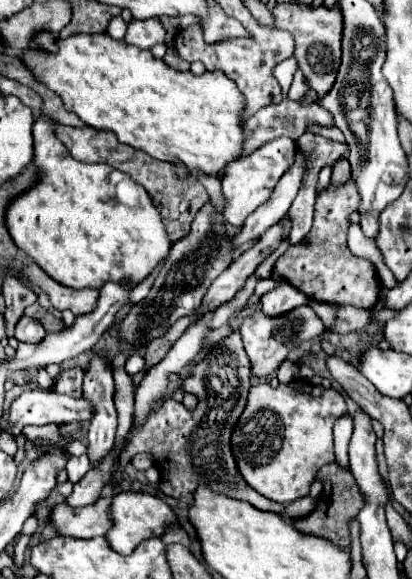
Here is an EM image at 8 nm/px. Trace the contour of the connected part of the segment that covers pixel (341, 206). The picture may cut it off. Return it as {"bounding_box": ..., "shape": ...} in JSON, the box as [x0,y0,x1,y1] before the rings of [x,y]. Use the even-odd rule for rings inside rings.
{"bounding_box":[276,181,380,309],"shape":[[[348,181],[342,187],[330,185],[328,191],[320,193],[316,197],[316,213],[314,213],[314,225],[308,235],[308,243],[298,243],[298,247],[288,247],[288,251],[278,259],[276,271],[282,275],[290,285],[306,293],[314,301],[322,303],[332,303],[332,305],[352,305],[352,307],[362,307],[362,309],[372,309],[374,303],[378,301],[378,291],[380,291],[380,279],[376,277],[376,269],[368,259],[360,259],[350,253],[346,245],[346,231],[350,227],[350,213],[358,209],[358,191],[354,191],[354,181]]]}

